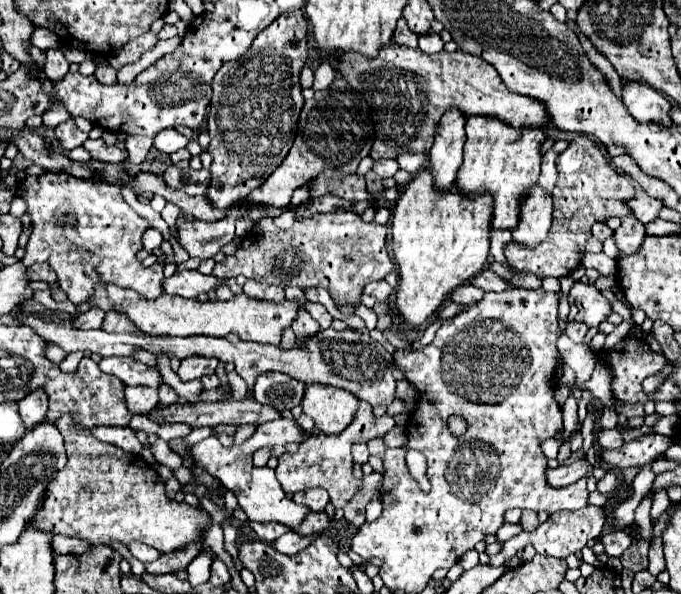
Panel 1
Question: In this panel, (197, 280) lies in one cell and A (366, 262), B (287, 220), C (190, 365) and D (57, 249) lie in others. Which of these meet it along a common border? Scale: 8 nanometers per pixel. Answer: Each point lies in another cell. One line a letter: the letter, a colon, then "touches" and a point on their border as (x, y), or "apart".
A: touches (218, 277)
B: apart
C: apart
D: touches (161, 285)

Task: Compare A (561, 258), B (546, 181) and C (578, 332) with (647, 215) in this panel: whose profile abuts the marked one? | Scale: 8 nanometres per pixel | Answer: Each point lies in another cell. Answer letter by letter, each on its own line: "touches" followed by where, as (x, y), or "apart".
A: touches (628, 200)
B: apart
C: apart

